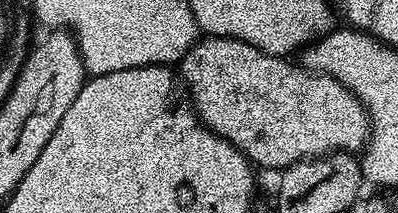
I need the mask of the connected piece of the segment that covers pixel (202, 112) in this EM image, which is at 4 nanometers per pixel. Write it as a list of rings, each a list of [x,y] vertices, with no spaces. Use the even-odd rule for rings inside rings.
[[[204,35],[179,61],[177,72],[187,83],[193,111],[203,125],[225,138],[234,148],[240,148],[252,165],[260,169],[282,170],[304,160],[330,156],[333,152],[358,153],[366,145],[369,135],[369,121],[363,103],[341,86],[341,82],[317,72],[308,72],[298,63],[291,62],[281,56],[270,56],[257,50],[257,46],[249,46],[249,42],[237,38]]]

